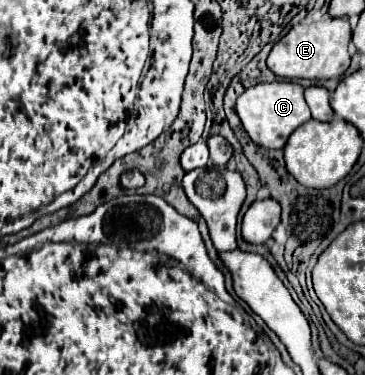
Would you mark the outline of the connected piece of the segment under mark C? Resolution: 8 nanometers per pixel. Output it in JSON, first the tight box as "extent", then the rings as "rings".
{"extent":[237,81,311,149],"rings":[[[277,81],[277,83],[259,83],[249,87],[237,99],[237,115],[243,123],[243,129],[253,139],[253,143],[265,149],[283,149],[289,135],[303,123],[311,119],[309,107],[305,105],[305,89],[291,81]]]}

